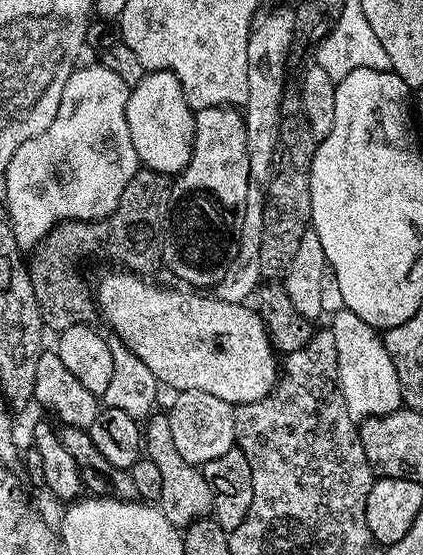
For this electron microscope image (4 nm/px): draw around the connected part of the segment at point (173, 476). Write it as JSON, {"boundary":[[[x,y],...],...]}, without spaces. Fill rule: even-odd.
{"boundary":[[[151,416],[144,425],[145,456],[150,457],[152,463],[156,463],[156,468],[160,470],[160,475],[164,478],[160,499],[156,505],[162,510],[164,519],[168,519],[168,523],[185,527],[194,521],[200,521],[211,516],[212,491],[202,477],[201,468],[188,463],[188,459],[184,459],[184,455],[180,455],[180,451],[176,451],[176,442],[172,440],[169,416],[158,416]]]}

